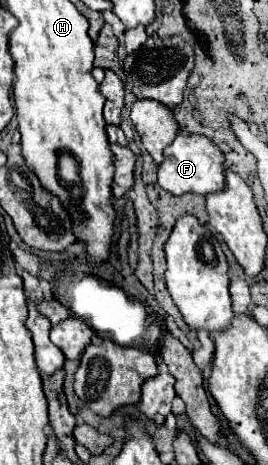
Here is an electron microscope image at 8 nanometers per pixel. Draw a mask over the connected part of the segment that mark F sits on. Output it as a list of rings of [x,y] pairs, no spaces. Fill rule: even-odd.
[[[177,133],[175,141],[165,149],[165,159],[159,165],[157,177],[159,177],[159,187],[169,191],[171,195],[183,195],[183,193],[207,195],[219,191],[225,185],[223,153],[203,135]]]

